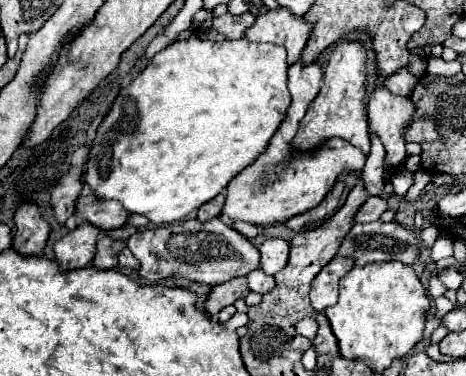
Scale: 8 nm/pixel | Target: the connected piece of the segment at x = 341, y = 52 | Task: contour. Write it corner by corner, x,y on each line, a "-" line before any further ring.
342,41
330,55
328,65
324,67
322,89
316,99
310,103
308,113
300,121
298,133
292,139
294,151
316,151
332,137
342,137
354,147
370,153
370,133
368,133
368,115
364,105
366,93
366,49
356,41

